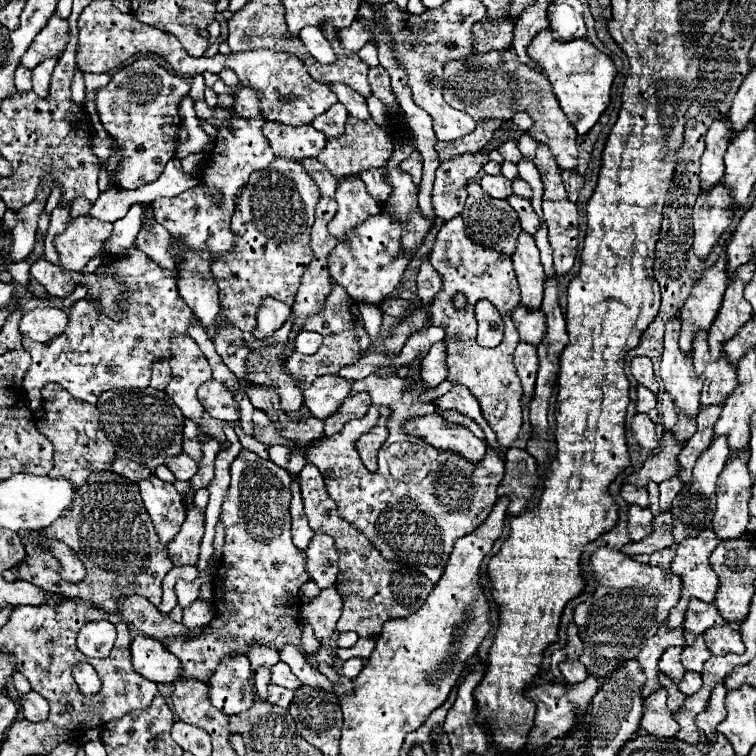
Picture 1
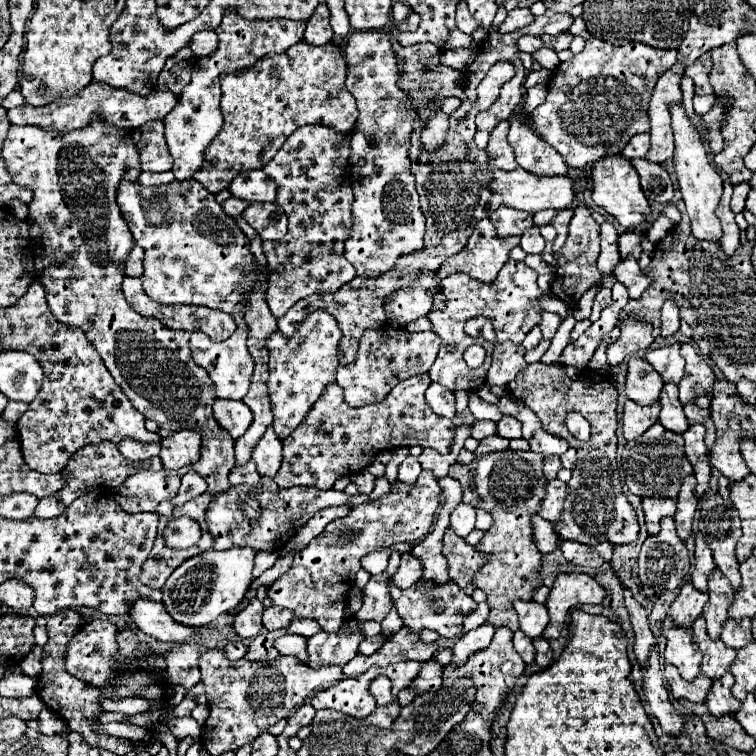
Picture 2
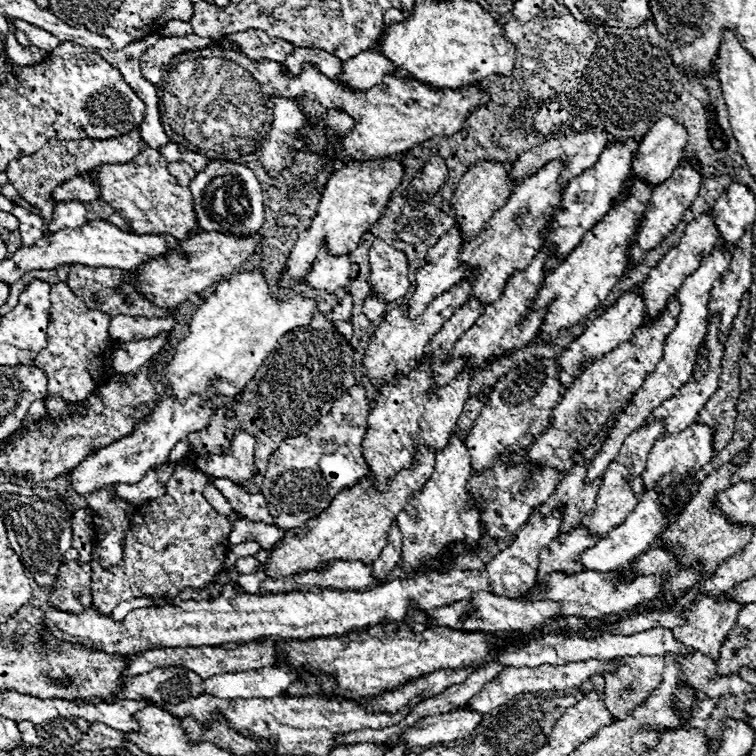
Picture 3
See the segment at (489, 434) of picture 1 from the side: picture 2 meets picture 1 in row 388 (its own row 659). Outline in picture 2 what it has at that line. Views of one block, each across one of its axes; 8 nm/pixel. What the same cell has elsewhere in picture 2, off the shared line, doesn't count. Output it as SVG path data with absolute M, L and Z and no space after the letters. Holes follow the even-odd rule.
M486 622L486 624L478 626L476 630L472 630L472 632L468 632L468 634L462 634L462 638L460 638L460 640L454 644L454 648L452 648L452 660L450 660L450 664L452 664L454 668L464 666L466 660L468 660L472 654L476 654L476 652L480 652L480 650L484 650L484 648L490 646L494 632L496 632L496 628Z

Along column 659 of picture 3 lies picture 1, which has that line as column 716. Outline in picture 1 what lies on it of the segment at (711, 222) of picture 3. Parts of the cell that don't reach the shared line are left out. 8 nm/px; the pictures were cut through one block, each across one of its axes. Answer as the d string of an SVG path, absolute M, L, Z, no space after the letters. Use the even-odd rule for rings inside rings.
M724 254L718 258L718 262L704 270L702 278L692 288L692 294L684 302L684 308L680 310L680 350L684 356L692 356L692 342L694 336L702 330L708 332L714 318L718 316L722 296L728 286L728 274L726 274L726 260Z

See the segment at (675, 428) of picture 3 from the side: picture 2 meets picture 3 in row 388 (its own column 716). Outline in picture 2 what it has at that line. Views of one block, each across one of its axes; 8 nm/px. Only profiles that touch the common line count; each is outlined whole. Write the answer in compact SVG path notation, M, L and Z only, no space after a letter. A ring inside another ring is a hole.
M726 672L722 678L712 682L712 688L706 698L706 706L710 708L710 714L724 716L734 712L734 708L740 708L742 702L732 696L732 684L734 684L734 676L730 672Z

